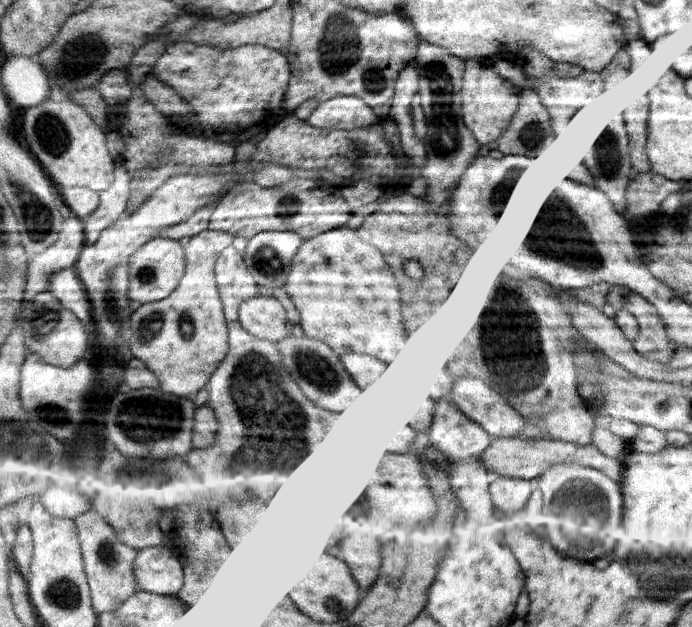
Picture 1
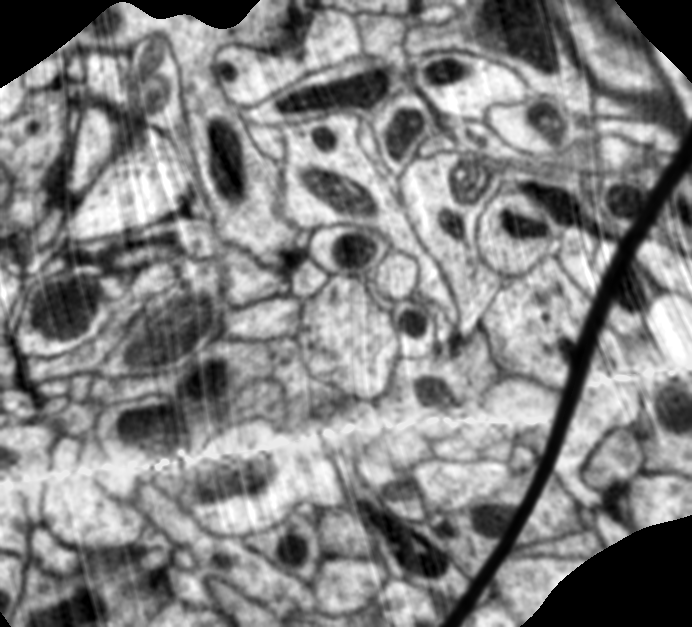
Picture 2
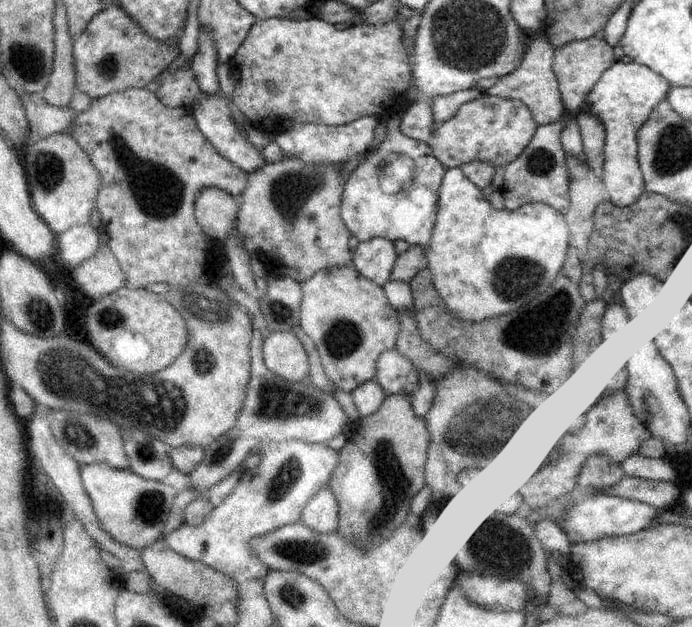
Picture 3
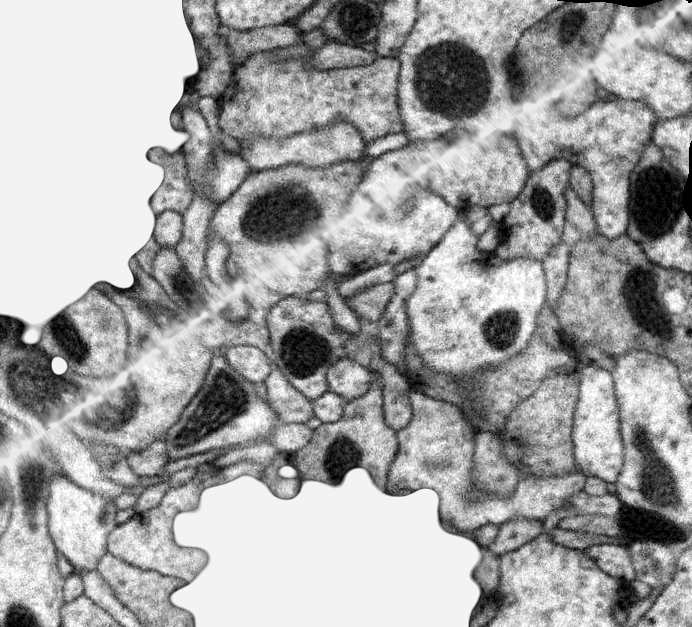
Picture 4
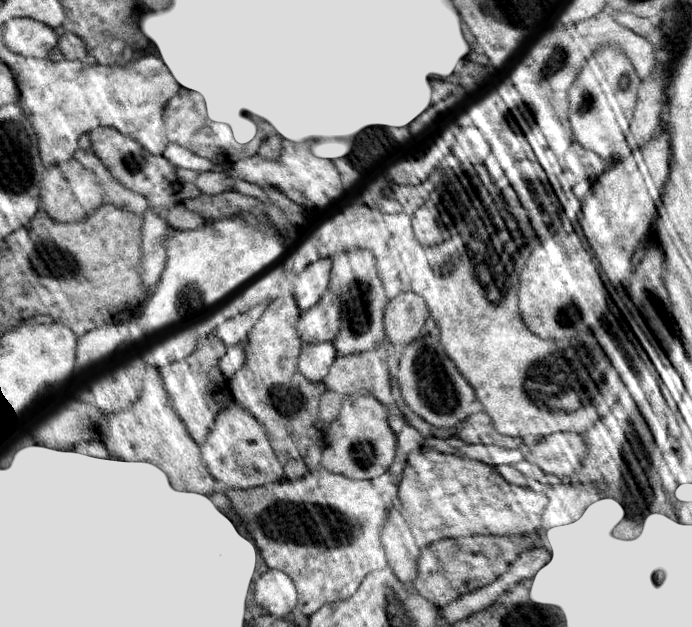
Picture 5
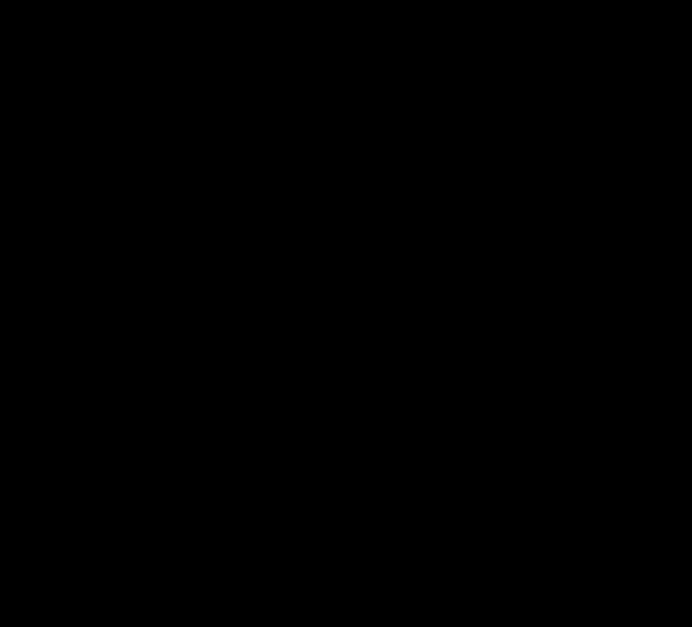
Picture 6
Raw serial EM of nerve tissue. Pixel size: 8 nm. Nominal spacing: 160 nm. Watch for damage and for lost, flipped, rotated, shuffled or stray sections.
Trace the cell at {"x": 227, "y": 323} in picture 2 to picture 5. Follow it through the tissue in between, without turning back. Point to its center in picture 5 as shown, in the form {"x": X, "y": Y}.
{"x": 321, "y": 322}

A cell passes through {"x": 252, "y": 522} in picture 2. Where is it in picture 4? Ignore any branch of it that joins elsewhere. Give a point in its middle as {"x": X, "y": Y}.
{"x": 471, "y": 311}

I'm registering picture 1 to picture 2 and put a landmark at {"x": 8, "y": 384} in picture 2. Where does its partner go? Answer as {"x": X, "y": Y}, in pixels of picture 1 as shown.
{"x": 658, "y": 476}

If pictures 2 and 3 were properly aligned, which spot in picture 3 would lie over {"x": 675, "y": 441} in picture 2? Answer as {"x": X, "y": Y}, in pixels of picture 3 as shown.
{"x": 118, "y": 62}

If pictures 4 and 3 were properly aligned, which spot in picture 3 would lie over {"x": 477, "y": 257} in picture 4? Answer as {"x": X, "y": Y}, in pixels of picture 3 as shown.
{"x": 473, "y": 222}

